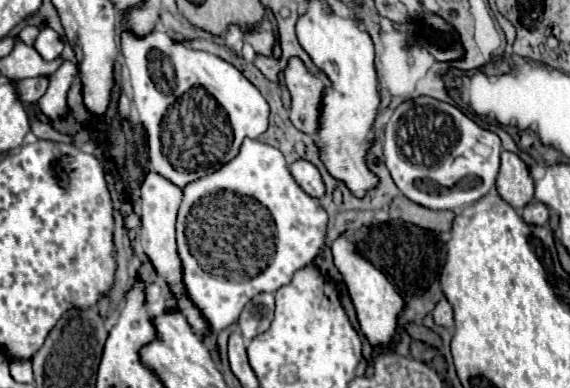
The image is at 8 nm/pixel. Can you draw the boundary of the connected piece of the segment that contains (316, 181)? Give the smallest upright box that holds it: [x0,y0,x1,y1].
[290,160,324,198]

